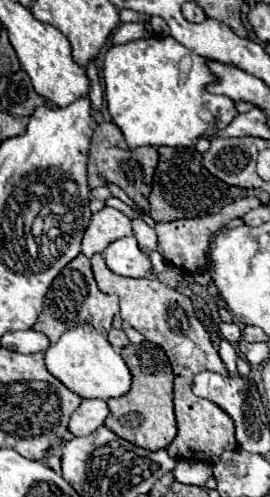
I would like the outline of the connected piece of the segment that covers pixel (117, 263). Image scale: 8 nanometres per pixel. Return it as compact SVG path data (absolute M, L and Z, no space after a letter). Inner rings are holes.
M132 235L114 241L112 245L108 245L104 249L102 255L106 259L106 265L116 275L148 277L152 273L152 263L150 263L148 255L140 251L140 247Z

